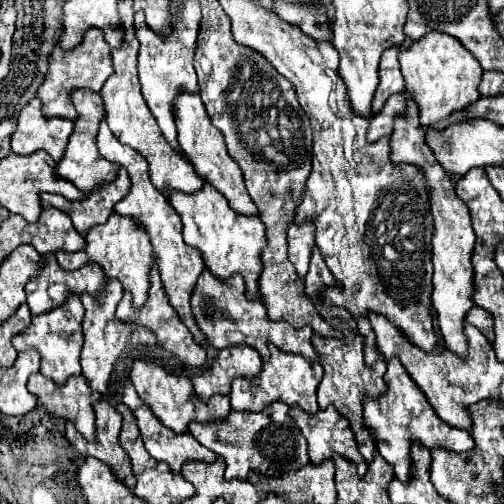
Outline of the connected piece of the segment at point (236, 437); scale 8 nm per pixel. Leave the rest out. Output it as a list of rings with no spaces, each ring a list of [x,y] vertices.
[[[281,401],[271,403],[261,413],[231,411],[229,421],[221,421],[221,423],[207,423],[207,425],[191,423],[189,433],[193,433],[193,437],[201,445],[205,445],[207,449],[223,457],[227,465],[227,471],[225,471],[227,481],[231,479],[247,481],[251,471],[257,475],[279,479],[285,473],[297,471],[309,463],[307,439],[303,437],[293,417],[289,415],[289,405]]]

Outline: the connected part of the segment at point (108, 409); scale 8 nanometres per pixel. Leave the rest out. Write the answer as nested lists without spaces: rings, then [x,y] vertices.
[[[107,401],[95,403],[95,427],[97,427],[97,441],[89,443],[79,435],[79,431],[73,427],[73,423],[67,423],[67,439],[77,449],[79,455],[95,457],[107,463],[113,471],[113,475],[127,487],[135,489],[135,477],[131,471],[131,461],[127,453],[119,445],[119,429],[121,429],[121,413],[117,413]]]

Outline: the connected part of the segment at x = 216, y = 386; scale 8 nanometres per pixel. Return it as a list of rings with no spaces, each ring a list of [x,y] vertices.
[[[225,347],[219,351],[211,369],[193,375],[193,387],[201,401],[213,395],[229,395],[231,383],[237,377],[253,381],[263,369],[263,361],[253,347]]]

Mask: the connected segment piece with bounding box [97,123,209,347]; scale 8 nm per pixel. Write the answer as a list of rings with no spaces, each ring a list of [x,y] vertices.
[[[101,123],[101,127],[99,127],[97,147],[99,147],[99,153],[105,159],[123,165],[129,171],[131,191],[129,191],[129,195],[125,199],[121,199],[121,203],[117,203],[115,213],[123,215],[123,217],[135,219],[145,229],[145,233],[149,235],[149,241],[153,245],[153,251],[157,255],[157,269],[159,269],[159,275],[161,275],[161,281],[163,281],[163,291],[169,297],[169,305],[177,311],[177,315],[181,317],[181,321],[189,327],[189,331],[193,333],[195,343],[207,347],[209,345],[207,337],[199,331],[199,325],[197,325],[197,321],[193,317],[193,311],[191,311],[191,295],[195,291],[199,275],[205,271],[205,259],[203,259],[203,255],[197,249],[189,247],[183,241],[183,223],[181,223],[177,211],[165,201],[165,197],[151,183],[147,161],[137,151],[133,151],[131,147],[119,143],[115,139],[115,135],[109,131],[107,123]]]

